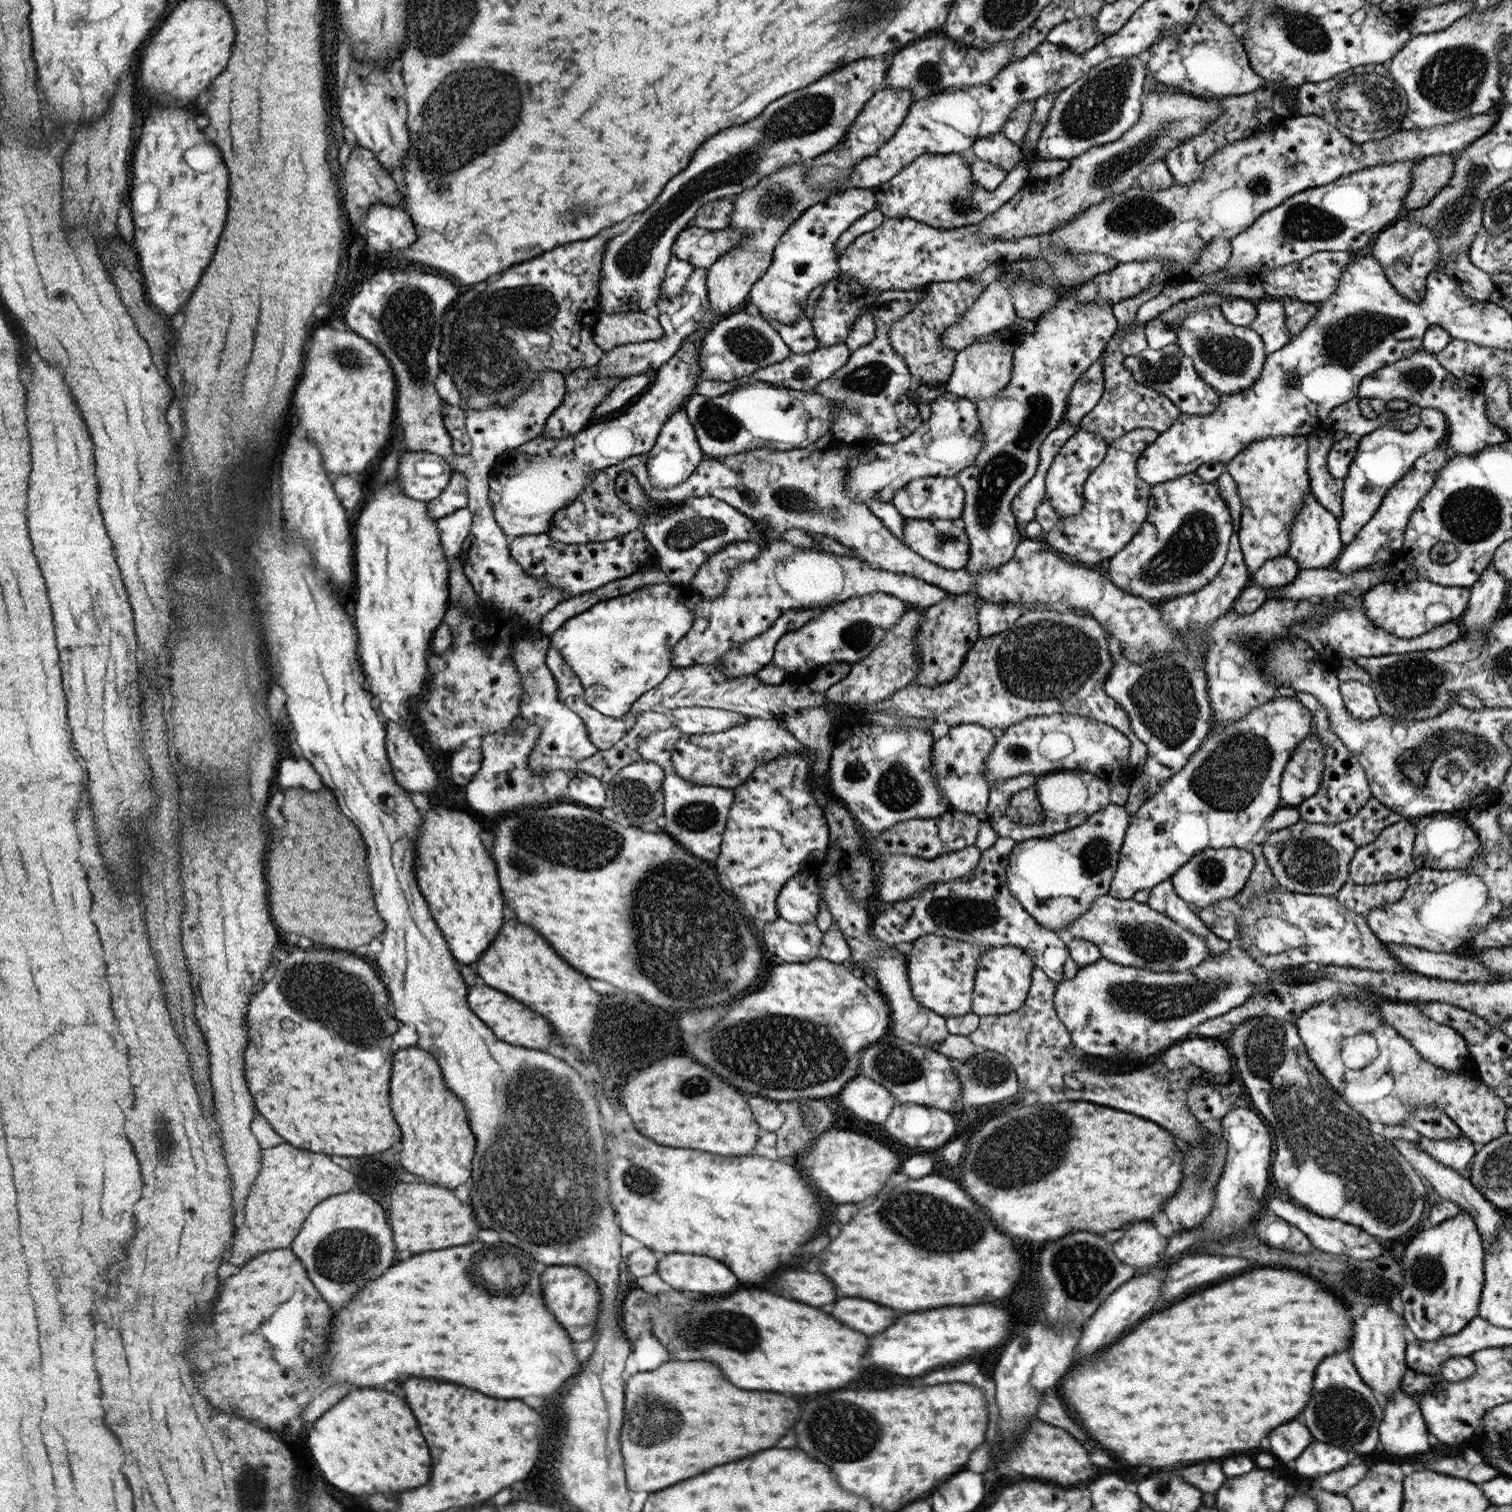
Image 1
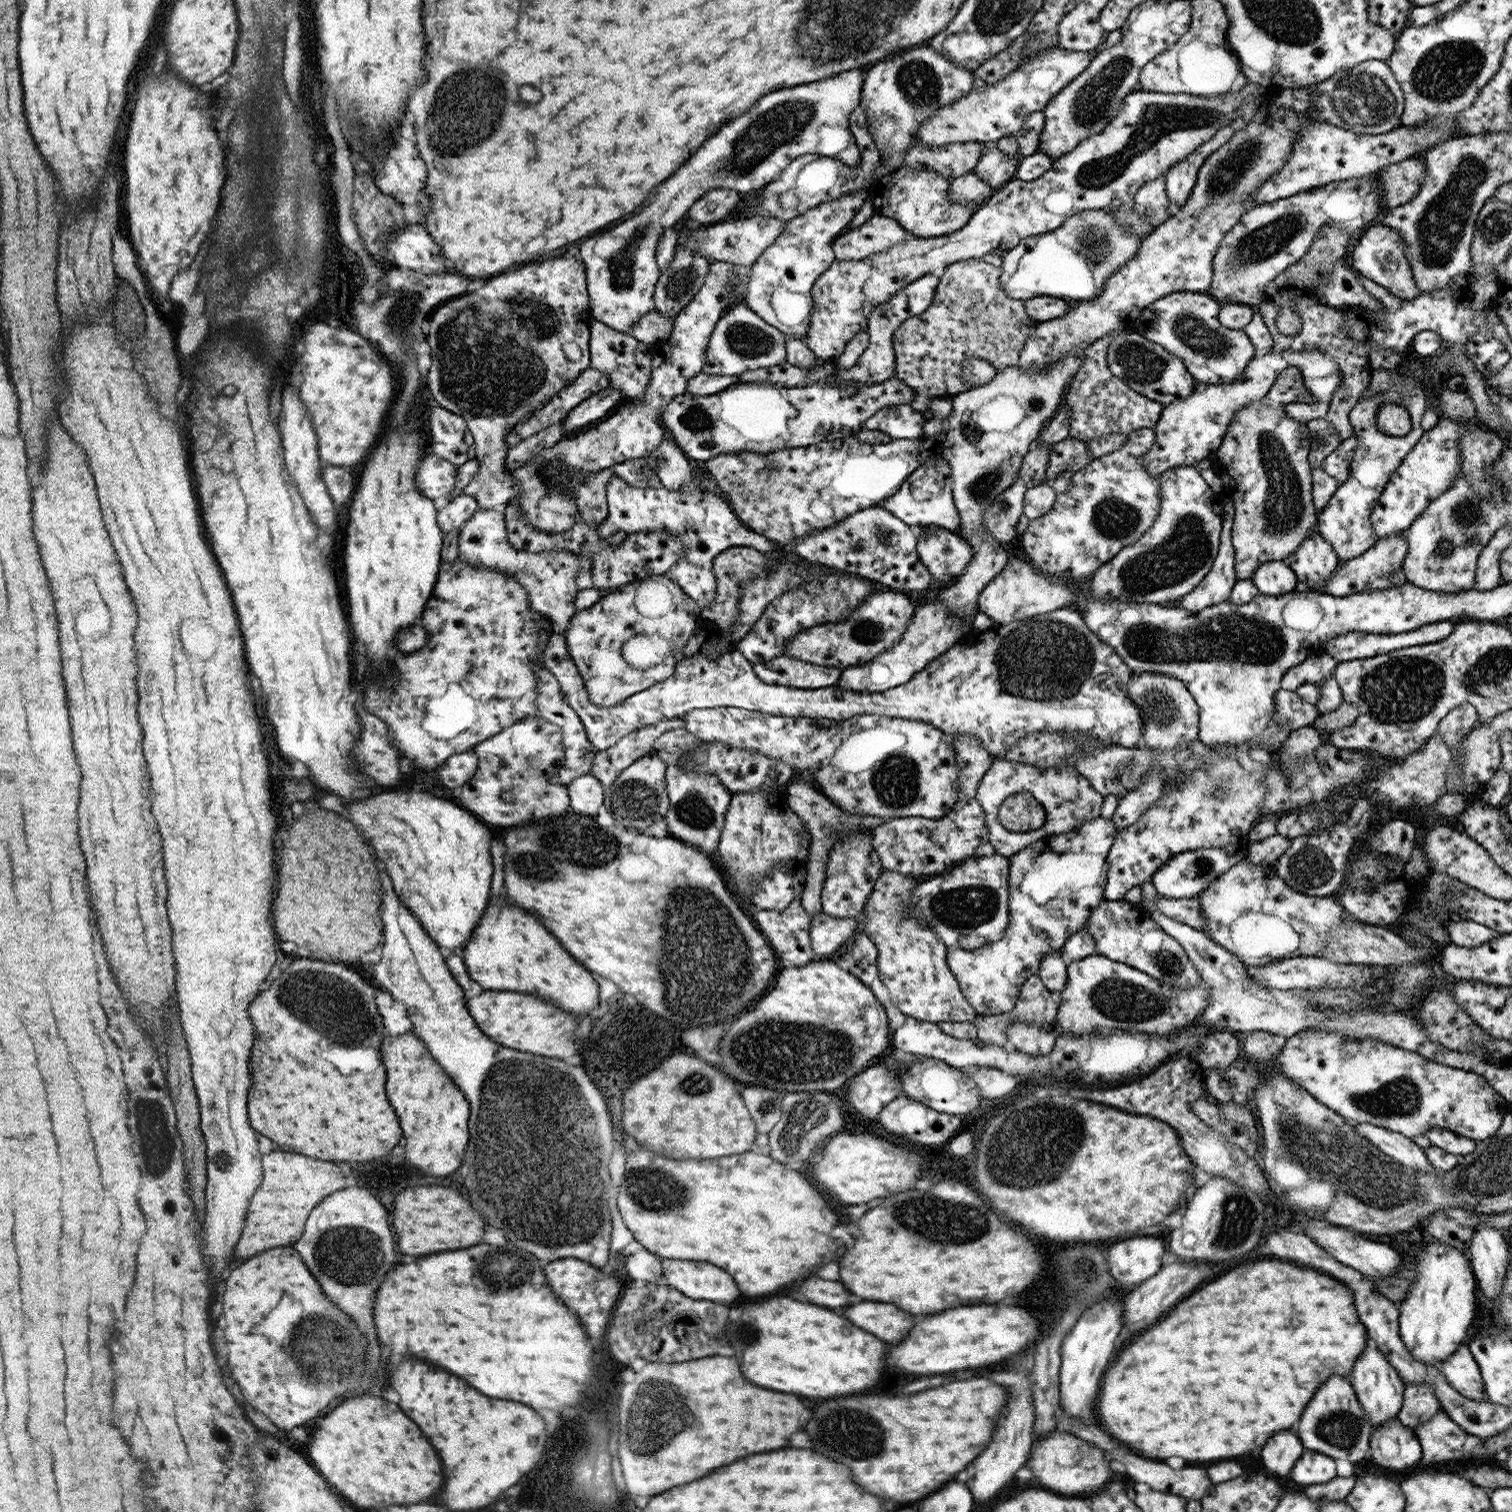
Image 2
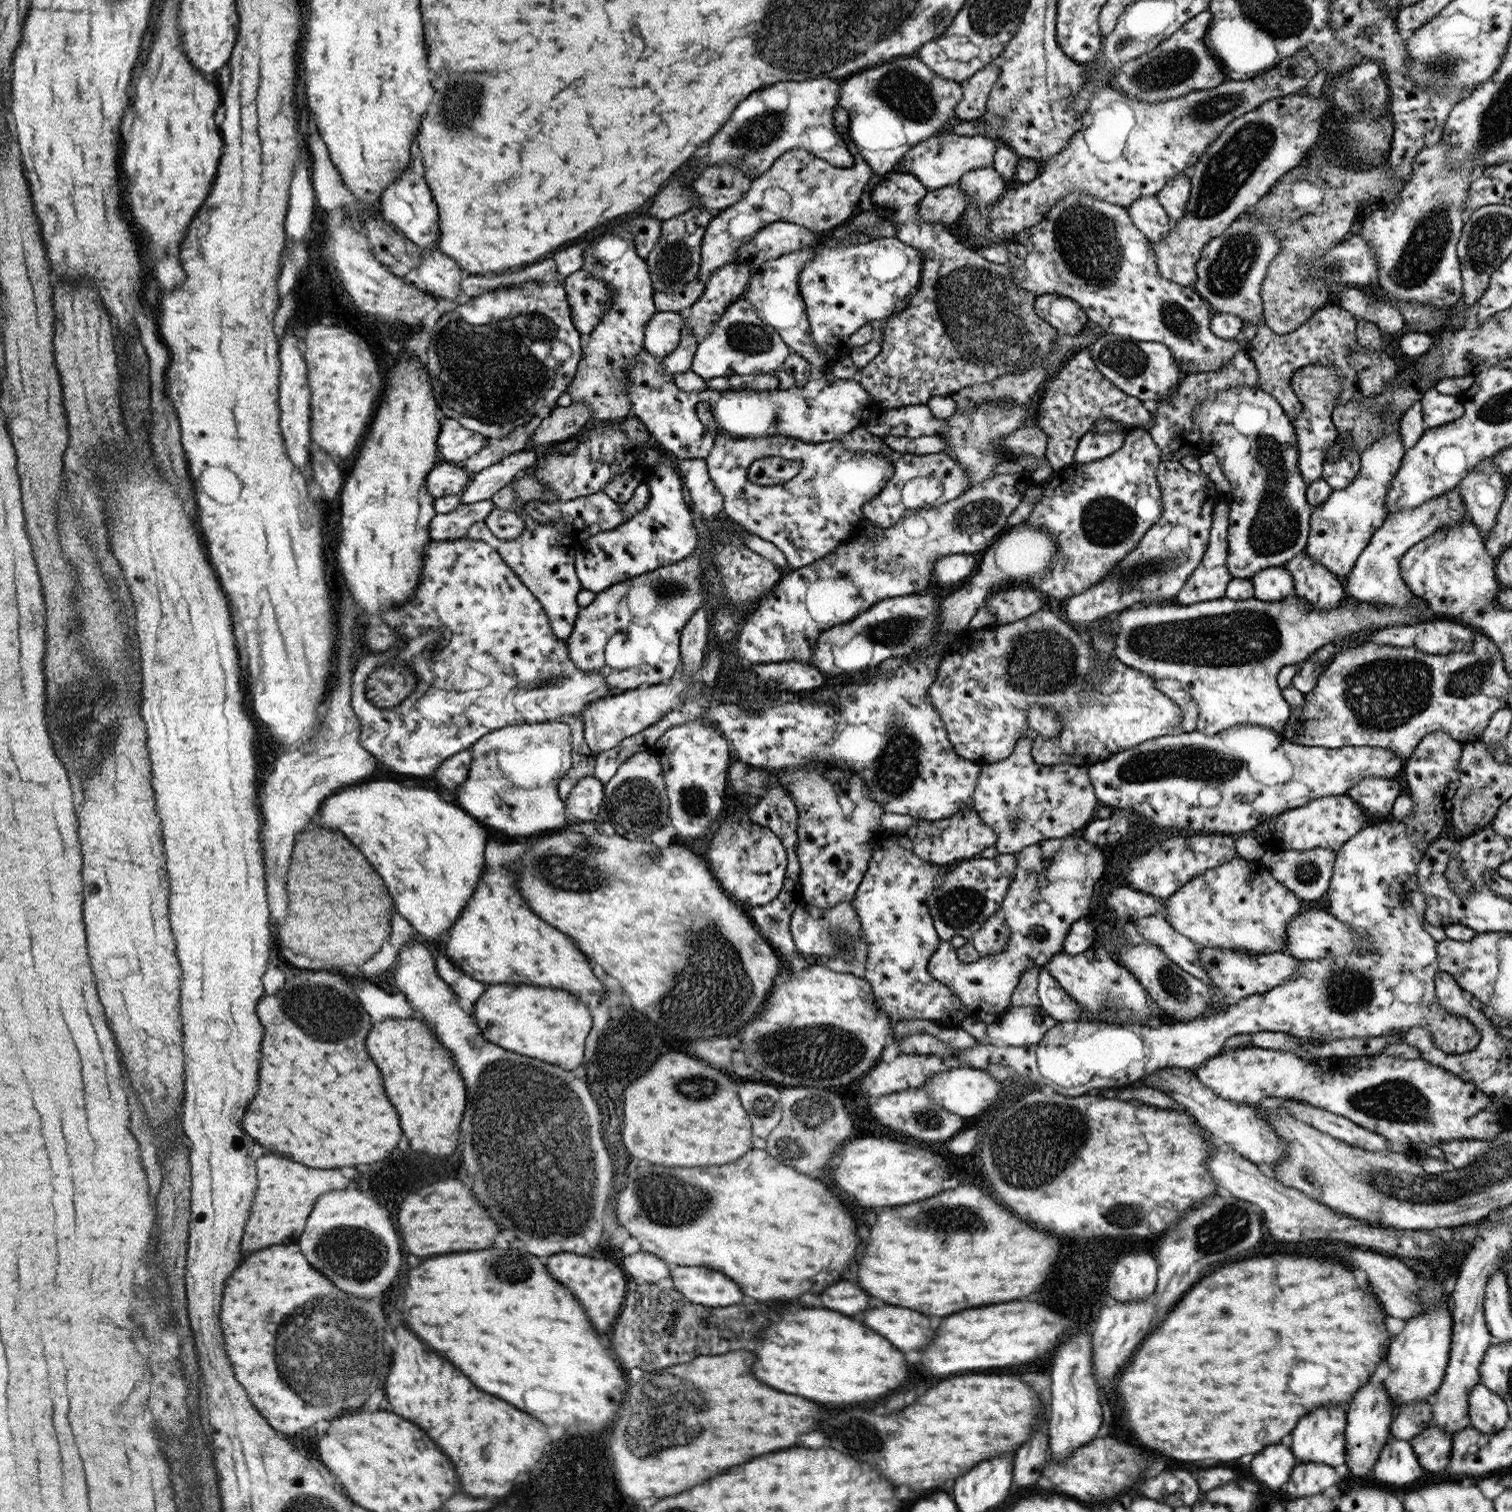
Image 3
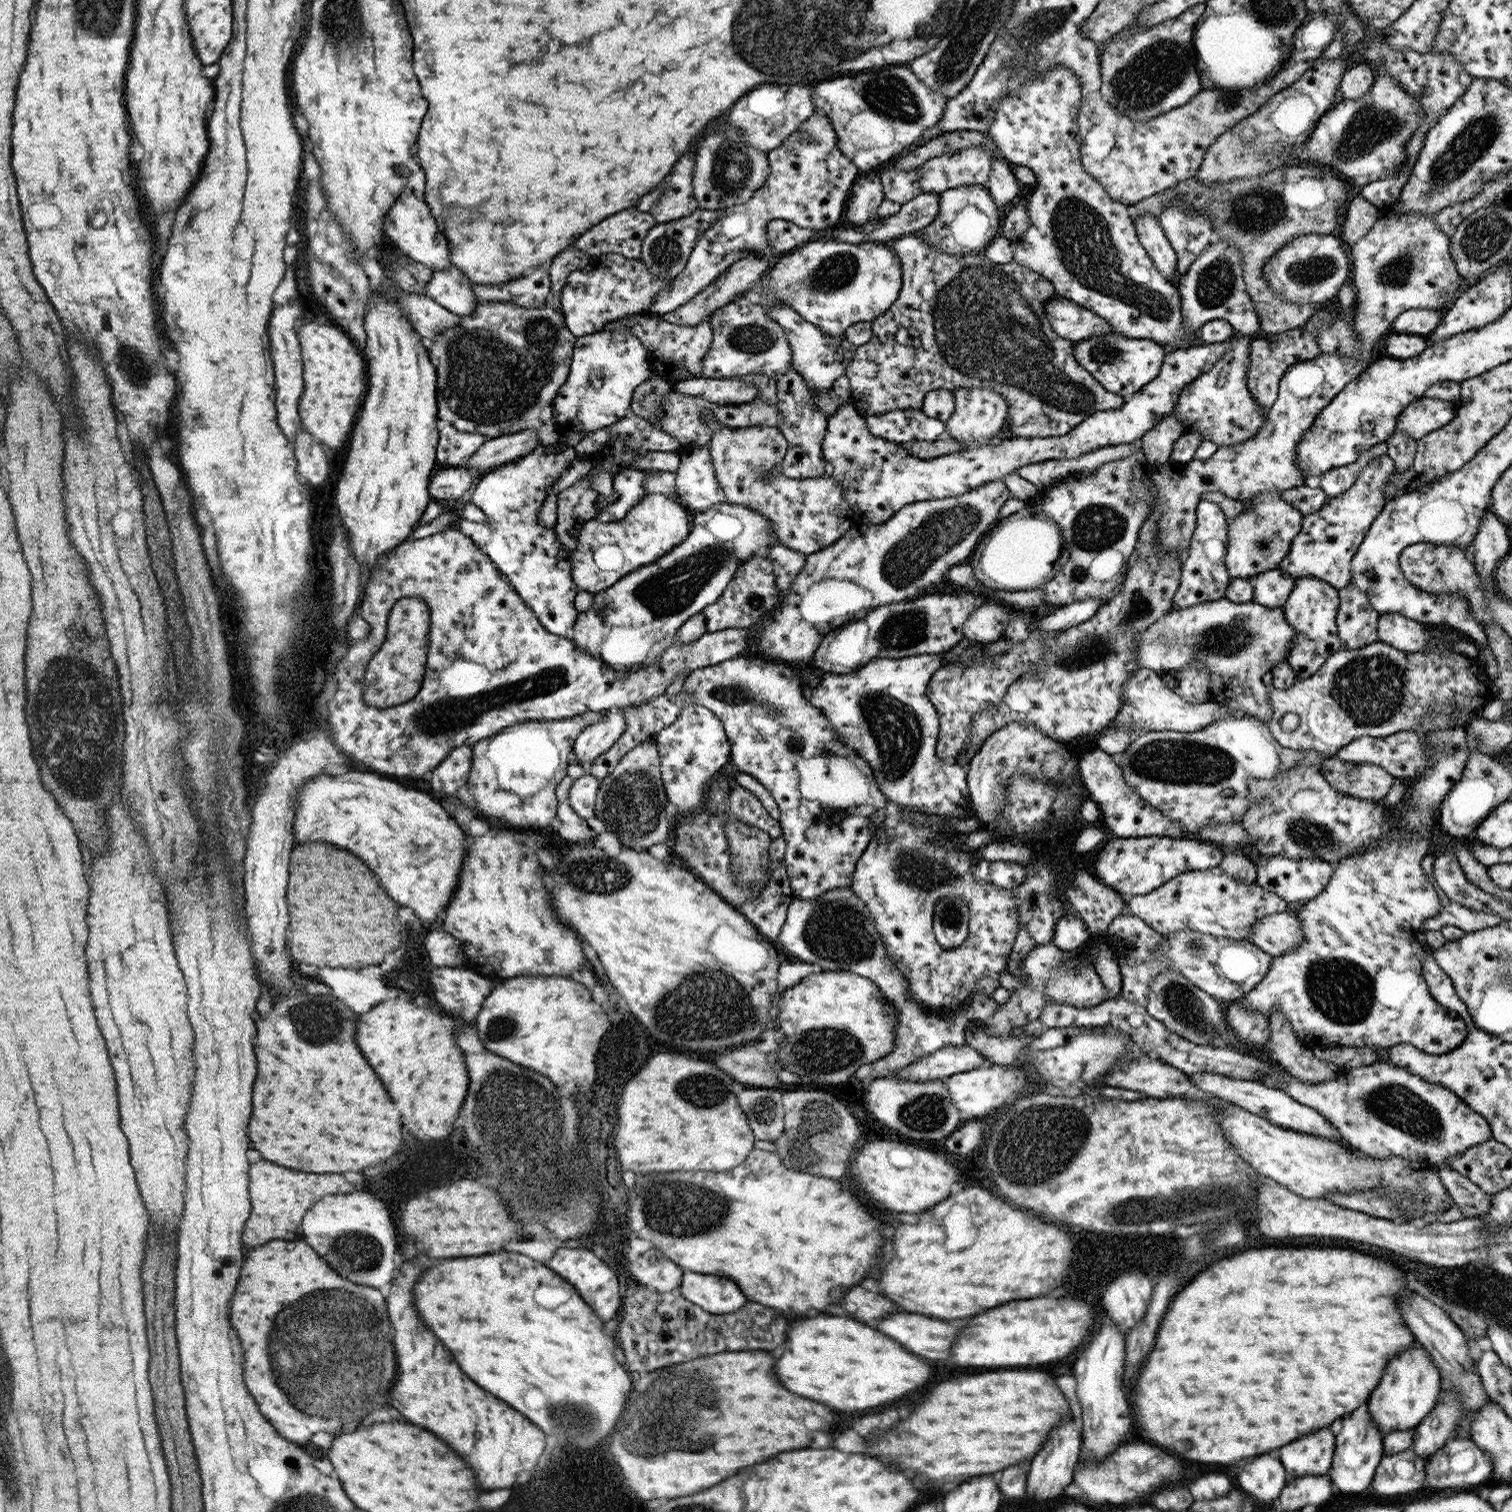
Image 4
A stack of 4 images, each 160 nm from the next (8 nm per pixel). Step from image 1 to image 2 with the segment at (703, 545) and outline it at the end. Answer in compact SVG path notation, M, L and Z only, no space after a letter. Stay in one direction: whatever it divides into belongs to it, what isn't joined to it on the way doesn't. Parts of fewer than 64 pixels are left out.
M620 477L610 479L607 486L608 518L596 528L597 534L607 537L617 530L647 534L650 531L666 531L667 535L680 537L685 544L684 556L666 572L665 577L685 590L702 609L712 604L717 596L716 578L713 573L714 559L727 548L748 546L766 554L774 552L774 544L765 536L751 532L736 517L728 501L719 493L701 491L672 492L661 487L636 488Z

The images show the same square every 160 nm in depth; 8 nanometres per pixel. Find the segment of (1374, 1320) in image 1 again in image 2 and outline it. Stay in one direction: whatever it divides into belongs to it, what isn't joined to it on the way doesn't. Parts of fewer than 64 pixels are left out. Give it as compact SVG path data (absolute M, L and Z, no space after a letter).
M1368 1340L1366 1350L1362 1358L1358 1358L1358 1364L1354 1364L1350 1384L1356 1393L1358 1403L1364 1408L1364 1413L1368 1417L1368 1423L1374 1430L1388 1421L1396 1419L1403 1404L1403 1392L1405 1384L1398 1374L1397 1368L1390 1364L1385 1358L1385 1354L1378 1348L1375 1340Z

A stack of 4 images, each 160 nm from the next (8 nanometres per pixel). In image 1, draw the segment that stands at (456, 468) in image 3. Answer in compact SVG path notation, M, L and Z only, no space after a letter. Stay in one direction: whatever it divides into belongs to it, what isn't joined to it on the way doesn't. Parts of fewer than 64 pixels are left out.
M406 451L398 458L396 480L409 497L428 503L440 497L452 481L454 469L441 455Z

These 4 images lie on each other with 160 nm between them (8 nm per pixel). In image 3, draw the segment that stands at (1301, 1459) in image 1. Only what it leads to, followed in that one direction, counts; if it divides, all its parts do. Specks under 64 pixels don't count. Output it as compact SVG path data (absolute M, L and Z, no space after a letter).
M1298 1463L1281 1494L1286 1498L1308 1498L1336 1485L1341 1480L1334 1467L1320 1463Z

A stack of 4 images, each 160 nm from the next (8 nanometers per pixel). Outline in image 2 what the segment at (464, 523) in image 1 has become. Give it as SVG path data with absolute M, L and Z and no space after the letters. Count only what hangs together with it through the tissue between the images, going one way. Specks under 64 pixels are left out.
M462 494L452 499L437 512L438 523L444 533L456 532L476 513L477 500L474 495Z

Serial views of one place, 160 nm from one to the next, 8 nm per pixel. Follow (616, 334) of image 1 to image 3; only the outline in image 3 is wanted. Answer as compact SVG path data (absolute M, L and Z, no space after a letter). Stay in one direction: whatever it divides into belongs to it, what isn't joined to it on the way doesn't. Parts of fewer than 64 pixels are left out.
M657 311L645 326L644 348L658 358L666 356L679 344L683 330L683 316L673 312Z

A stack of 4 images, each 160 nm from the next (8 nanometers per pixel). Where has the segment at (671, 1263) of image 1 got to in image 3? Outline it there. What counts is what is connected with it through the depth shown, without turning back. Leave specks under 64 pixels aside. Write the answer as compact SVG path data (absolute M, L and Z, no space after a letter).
M671 1265L670 1274L676 1292L682 1292L694 1304L720 1308L738 1304L744 1298L734 1280L708 1268Z

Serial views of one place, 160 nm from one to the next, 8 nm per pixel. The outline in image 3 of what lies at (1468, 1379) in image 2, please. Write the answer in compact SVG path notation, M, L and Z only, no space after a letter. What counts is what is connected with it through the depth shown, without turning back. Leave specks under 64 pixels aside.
M1481 1382L1471 1388L1468 1414L1470 1426L1482 1434L1504 1431L1511 1422L1506 1404Z

